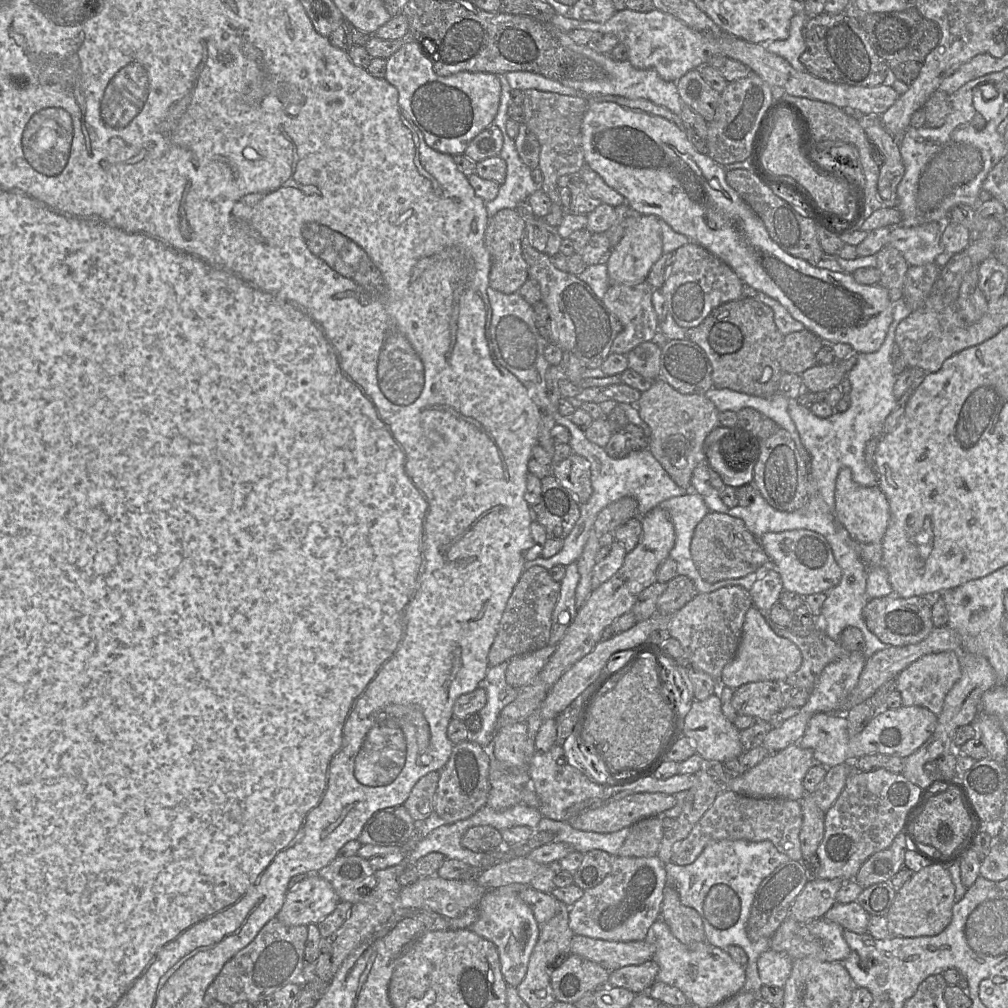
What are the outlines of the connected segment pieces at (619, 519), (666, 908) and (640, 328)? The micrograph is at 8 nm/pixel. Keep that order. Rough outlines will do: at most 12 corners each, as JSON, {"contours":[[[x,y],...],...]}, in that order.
{"contours":[[[624,497],[598,514],[593,530],[613,532],[637,517],[638,503]],[[664,888],[661,919],[684,945],[706,941],[700,915]],[[647,281],[609,286],[602,302],[621,330],[612,353],[626,355],[659,331]]]}

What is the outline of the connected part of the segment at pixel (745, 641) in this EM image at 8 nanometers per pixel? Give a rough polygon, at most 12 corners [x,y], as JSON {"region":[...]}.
{"region":[[752,606],[718,686],[782,682],[802,655]]}

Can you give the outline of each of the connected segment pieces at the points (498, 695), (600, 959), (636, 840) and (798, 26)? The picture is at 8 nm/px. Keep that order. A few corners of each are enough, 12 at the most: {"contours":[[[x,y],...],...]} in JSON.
{"contours":[[[508,662],[489,666],[481,687],[487,701],[481,728],[469,739],[489,749],[496,722],[518,689],[505,679]],[[573,935],[570,953],[608,972],[651,960],[643,941]],[[656,816],[630,827],[620,857],[656,856],[664,828]],[[796,3],[785,40],[763,46],[784,58],[795,70],[806,72],[800,62],[805,51],[803,27],[807,16]]]}

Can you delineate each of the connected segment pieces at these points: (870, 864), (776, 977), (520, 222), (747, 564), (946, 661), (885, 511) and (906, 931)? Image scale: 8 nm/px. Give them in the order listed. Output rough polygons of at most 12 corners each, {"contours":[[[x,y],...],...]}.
{"contours":[[[907,837],[872,854],[854,880],[863,889],[889,882],[904,866]],[[768,949],[758,957],[763,985],[783,988],[792,959]],[[504,208],[489,219],[489,284],[504,294],[529,278],[526,221]],[[709,512],[690,552],[709,583],[772,565],[744,521]],[[928,654],[898,674],[904,706],[938,716],[960,654]],[[836,478],[834,512],[854,541],[882,542],[890,520],[878,485]],[[929,864],[896,892],[893,937],[936,936],[950,924],[955,886]]]}

